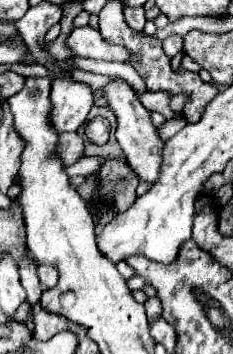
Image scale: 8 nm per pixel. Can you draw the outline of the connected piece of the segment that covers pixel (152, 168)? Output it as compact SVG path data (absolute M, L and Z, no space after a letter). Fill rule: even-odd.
M111 78L105 88L101 88L103 98L107 100L109 108L117 116L117 142L121 150L125 152L127 164L133 168L133 172L145 180L145 182L155 182L159 176L159 164L161 164L161 150L163 150L163 140L157 136L157 128L151 122L151 112L143 108L131 86L123 78Z

